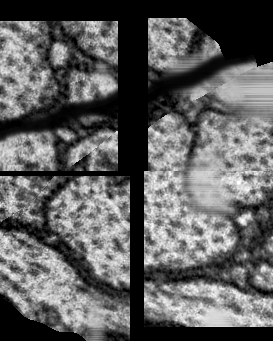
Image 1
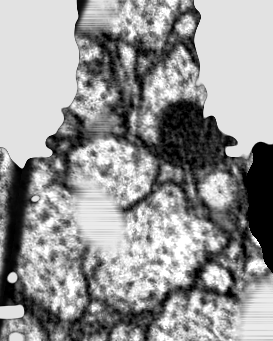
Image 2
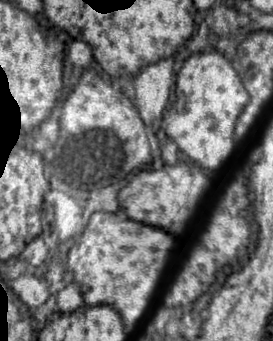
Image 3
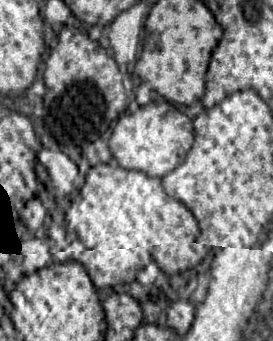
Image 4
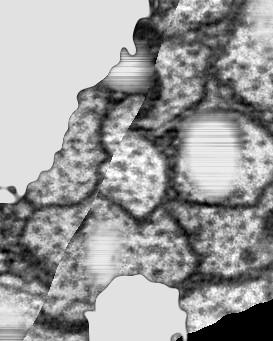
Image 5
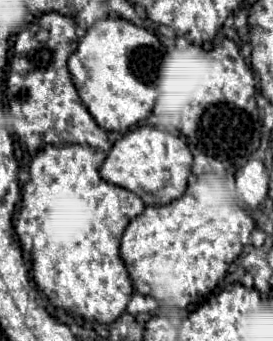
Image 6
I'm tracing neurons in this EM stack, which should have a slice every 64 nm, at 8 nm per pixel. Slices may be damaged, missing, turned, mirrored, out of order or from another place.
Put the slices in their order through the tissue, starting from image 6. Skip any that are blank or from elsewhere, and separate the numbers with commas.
6, 5, 2, 1, 4, 3

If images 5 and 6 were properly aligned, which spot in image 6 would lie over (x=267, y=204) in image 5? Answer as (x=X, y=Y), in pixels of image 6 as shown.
(x=63, y=53)

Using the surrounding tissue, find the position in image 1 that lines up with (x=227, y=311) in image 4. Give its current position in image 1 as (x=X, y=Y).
(x=237, y=315)

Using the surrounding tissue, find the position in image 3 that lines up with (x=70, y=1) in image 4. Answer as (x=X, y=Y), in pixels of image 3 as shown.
(x=94, y=46)

